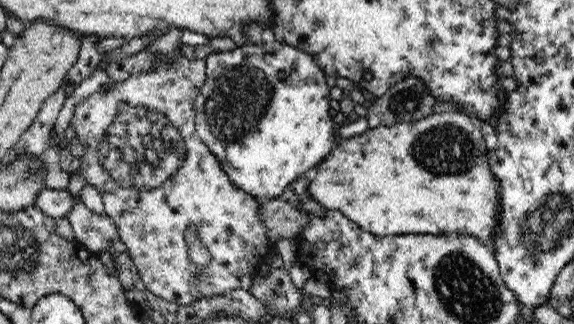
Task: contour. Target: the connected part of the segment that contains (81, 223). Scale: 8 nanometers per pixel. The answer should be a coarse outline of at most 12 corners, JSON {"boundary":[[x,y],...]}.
{"boundary":[[82,202],[66,217],[90,251],[119,239],[111,217]]}

